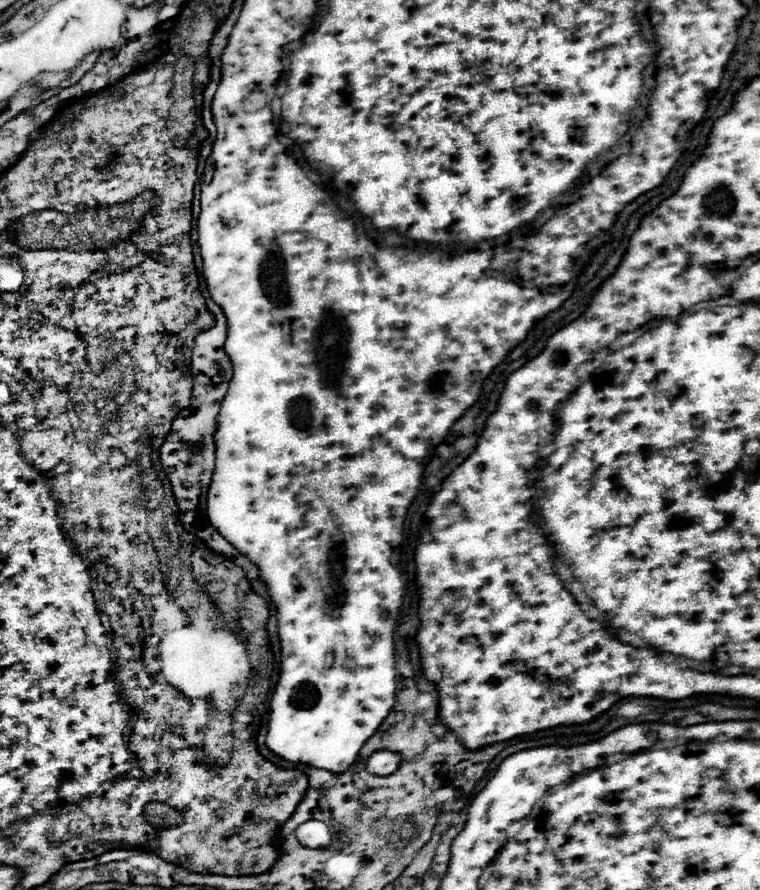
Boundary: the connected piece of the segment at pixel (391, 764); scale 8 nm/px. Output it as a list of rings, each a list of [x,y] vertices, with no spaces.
[[[374,751],[366,759],[366,771],[372,773],[372,775],[392,775],[398,769],[400,761],[402,761],[402,757],[398,753]]]

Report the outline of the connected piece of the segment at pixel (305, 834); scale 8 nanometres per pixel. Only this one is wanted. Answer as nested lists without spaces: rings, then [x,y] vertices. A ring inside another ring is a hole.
[[[314,819],[302,823],[296,829],[296,837],[304,847],[318,847],[318,849],[328,847],[332,841],[332,833],[330,833],[328,825],[322,821],[314,821]]]

